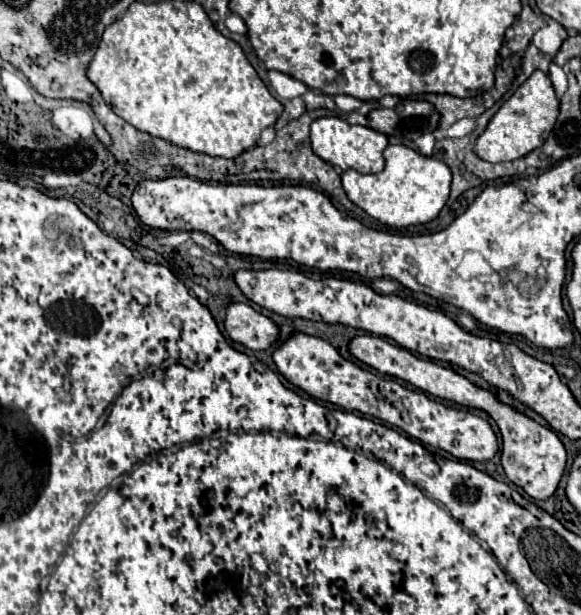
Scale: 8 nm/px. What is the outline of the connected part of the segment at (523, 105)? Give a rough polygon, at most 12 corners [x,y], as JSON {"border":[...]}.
{"border":[[546,73],[496,111],[474,151],[514,161],[550,135],[560,101]]}

